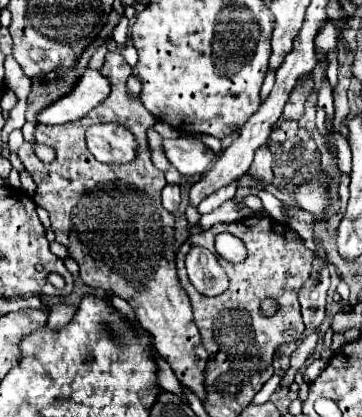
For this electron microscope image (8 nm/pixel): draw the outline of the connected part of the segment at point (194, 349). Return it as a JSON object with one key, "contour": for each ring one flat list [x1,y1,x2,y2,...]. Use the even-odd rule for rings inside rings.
{"contour":[[109,51,99,71,111,83,109,97,77,121,71,121,65,125,36,125,35,141,33,143,23,141,17,155,21,163,25,165,25,171,37,183,37,205,47,209,51,217,51,227,55,231,55,239,63,243,65,247,69,247,69,255,79,263,83,283,89,285,91,289,103,289,107,293,111,291,113,295,119,295,121,299,125,299,137,313,137,319,141,321,143,329,147,329,153,335,155,349,159,351,159,355,167,359,177,379,183,385,187,385,191,391,195,391,197,397,203,401,203,367,207,361,207,351,201,345,199,329,195,327,187,293,179,287,179,279,175,271,175,255,173,255,173,245,175,245,173,243,173,215,161,207,161,189,165,187,167,181,163,177,163,171,159,171,153,165,151,149,147,143,147,129,155,125,157,119,137,99,127,97,125,81,131,75,131,67,119,53],[97,123,119,123,127,127,135,137,143,137,137,149,137,163,127,163,127,165,99,163,87,151,87,145,85,145,85,131],[37,143,51,145,55,149,55,159,51,163,43,163,35,155,33,147]]}

